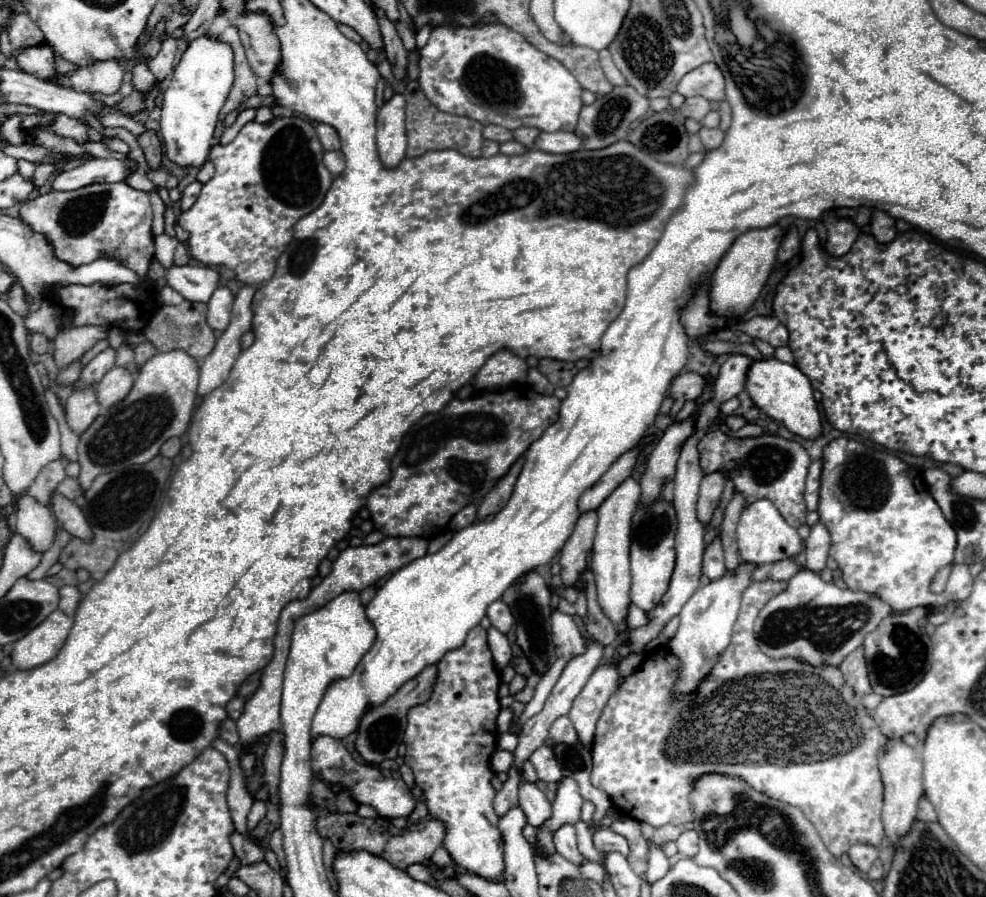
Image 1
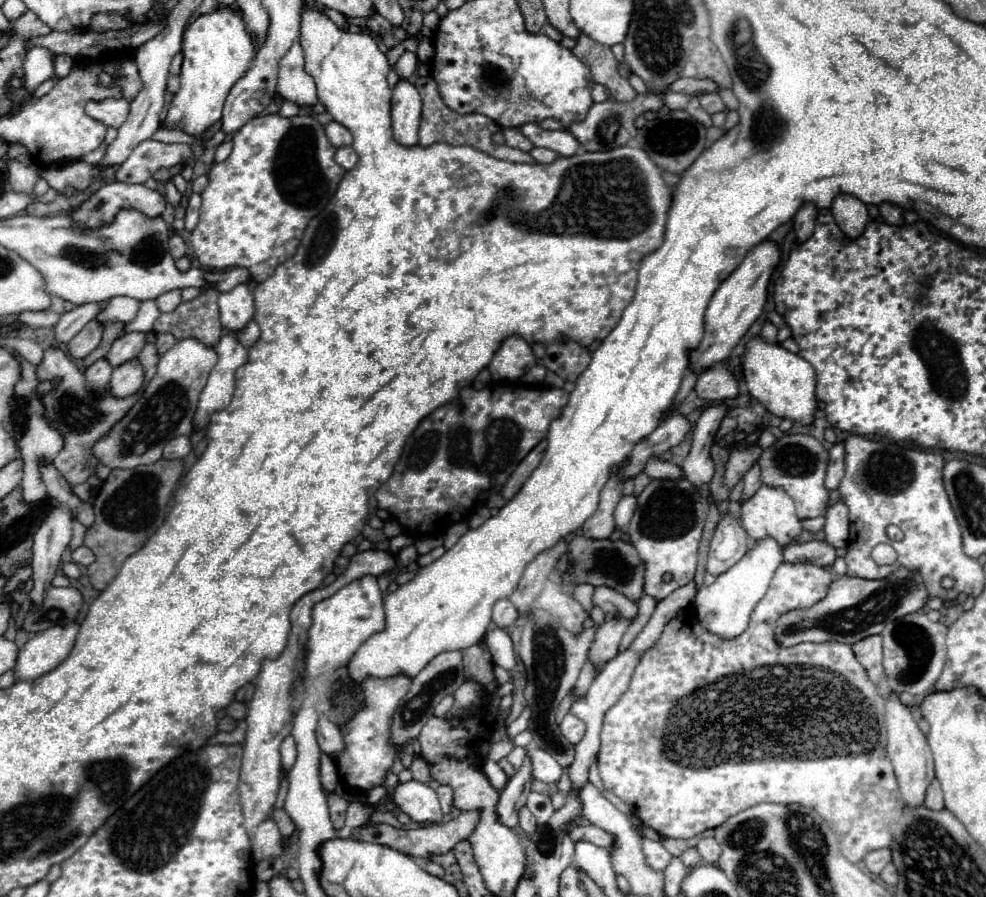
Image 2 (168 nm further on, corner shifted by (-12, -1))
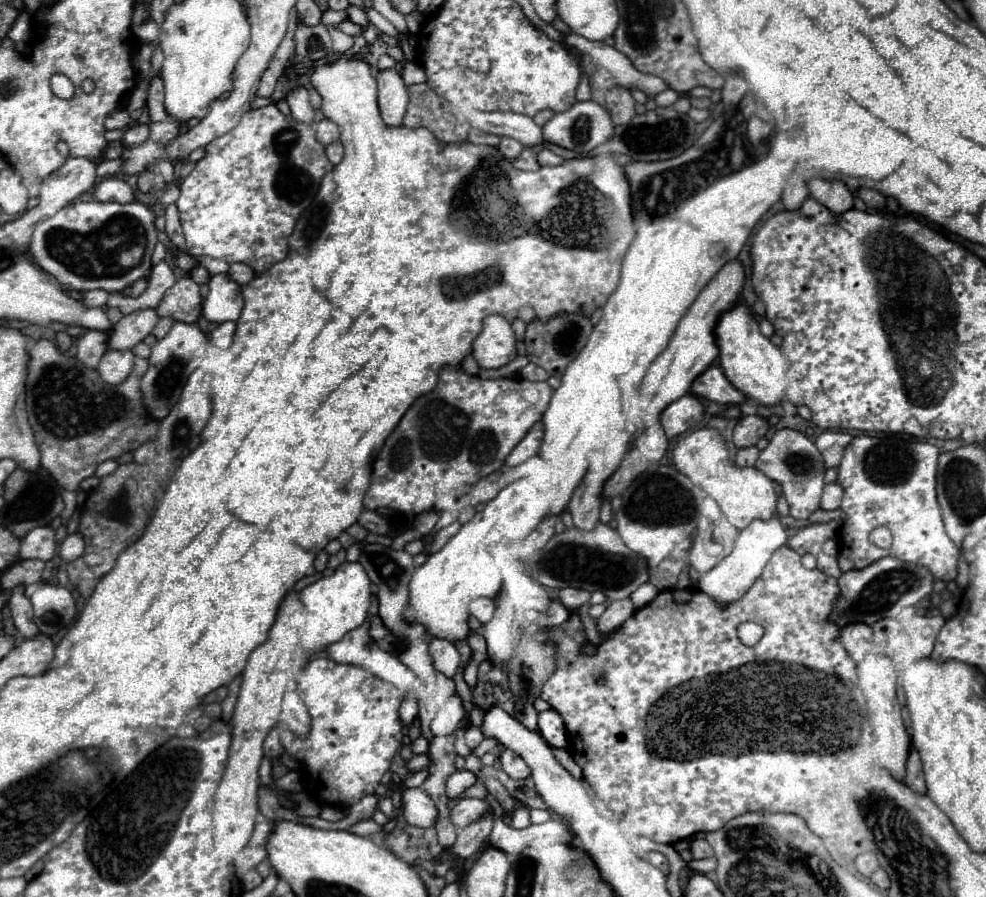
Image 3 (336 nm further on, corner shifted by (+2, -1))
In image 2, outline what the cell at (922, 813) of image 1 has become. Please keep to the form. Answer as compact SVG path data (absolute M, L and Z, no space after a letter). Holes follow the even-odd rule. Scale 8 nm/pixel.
M934 779L926 791L926 799L924 799L924 805L928 809L934 809L934 811L940 811L944 809L944 799L942 799L942 789L940 789L940 783L938 779Z

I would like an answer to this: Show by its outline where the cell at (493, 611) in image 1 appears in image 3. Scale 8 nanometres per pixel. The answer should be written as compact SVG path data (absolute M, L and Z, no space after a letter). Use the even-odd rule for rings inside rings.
M476 599L470 603L470 613L480 621L480 623L488 623L492 617L494 617L494 611L496 611L496 605L494 605L494 599Z

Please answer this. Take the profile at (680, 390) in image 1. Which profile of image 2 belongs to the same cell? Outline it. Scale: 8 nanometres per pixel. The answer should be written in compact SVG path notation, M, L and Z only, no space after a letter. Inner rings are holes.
M714 365L698 377L694 389L698 397L706 401L724 401L738 397L740 383L730 369L726 369L724 365Z

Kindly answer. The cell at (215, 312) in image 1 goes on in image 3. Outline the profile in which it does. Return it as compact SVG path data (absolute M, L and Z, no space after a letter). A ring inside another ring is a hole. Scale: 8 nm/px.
M212 275L208 285L210 293L204 301L204 317L210 323L238 321L244 307L240 285L230 281L226 275Z

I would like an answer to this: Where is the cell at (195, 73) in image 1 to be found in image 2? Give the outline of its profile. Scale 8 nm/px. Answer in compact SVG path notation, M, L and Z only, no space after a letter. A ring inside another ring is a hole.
M218 7L212 13L204 13L196 17L184 31L182 37L182 73L180 73L180 91L174 95L168 115L162 123L166 129L180 129L190 135L202 135L208 127L212 127L222 117L222 105L226 101L226 95L230 93L232 85L248 71L252 59L254 59L254 43L252 35L248 33L244 19L240 17L240 9L236 7Z

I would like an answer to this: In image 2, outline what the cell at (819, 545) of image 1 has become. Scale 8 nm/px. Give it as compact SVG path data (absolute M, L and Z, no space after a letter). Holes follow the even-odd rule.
M836 501L826 513L824 525L826 541L834 547L846 547L848 541L848 507L844 501Z

